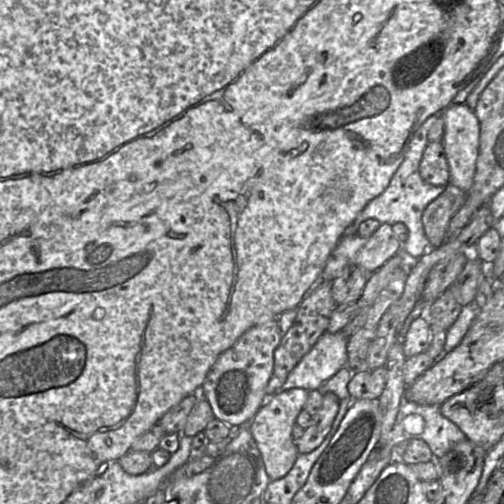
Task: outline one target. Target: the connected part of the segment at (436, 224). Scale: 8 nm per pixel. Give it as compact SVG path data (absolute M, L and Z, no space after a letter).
M449 183L445 191L425 208L422 222L430 248L438 248L444 243L449 223L465 203L466 195L460 188Z

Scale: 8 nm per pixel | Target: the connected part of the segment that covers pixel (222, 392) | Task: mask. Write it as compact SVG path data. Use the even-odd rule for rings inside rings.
M270 319L251 327L218 357L199 392L199 396L210 404L216 419L232 429L247 425L253 419L266 402L266 388L274 368L274 352L283 336L278 320Z

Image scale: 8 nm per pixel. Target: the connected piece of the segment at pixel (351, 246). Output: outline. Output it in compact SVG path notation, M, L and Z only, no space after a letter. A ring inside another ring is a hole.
M382 223L367 238L358 234L343 235L325 264L321 281L334 281L349 265L374 273L401 249L402 244L394 235L390 224Z

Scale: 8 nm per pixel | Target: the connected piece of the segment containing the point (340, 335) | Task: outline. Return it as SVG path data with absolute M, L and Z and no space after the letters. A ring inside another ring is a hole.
M326 331L289 373L279 391L293 388L319 390L327 380L346 366L348 338L342 331Z

